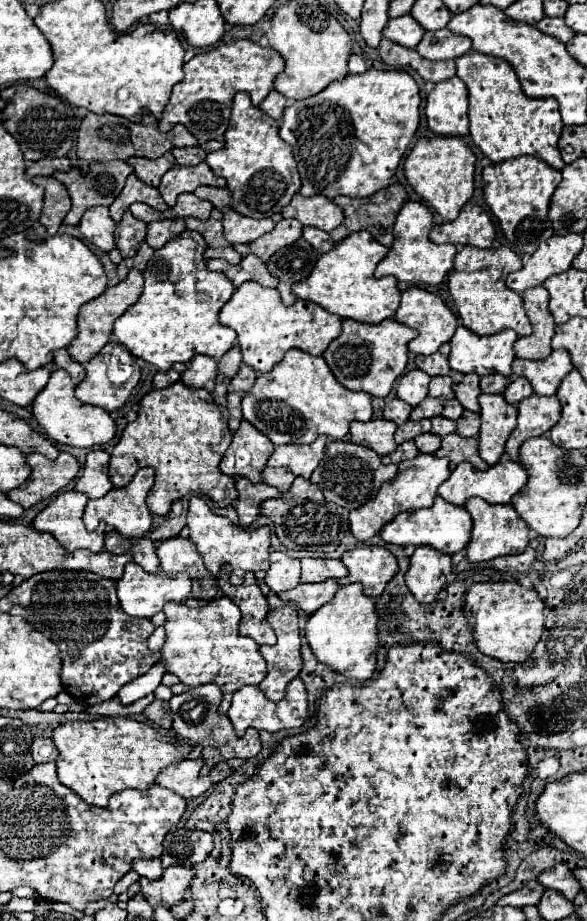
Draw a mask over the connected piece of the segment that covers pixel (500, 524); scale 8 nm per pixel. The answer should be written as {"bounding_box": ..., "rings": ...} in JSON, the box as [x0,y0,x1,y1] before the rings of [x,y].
{"bounding_box":[466,499,528,561],"rings":[[[470,499],[466,505],[468,513],[474,519],[474,529],[472,529],[472,539],[466,547],[468,559],[470,561],[490,561],[502,555],[518,555],[528,547],[528,525],[520,519],[516,509],[506,503],[506,505],[492,505],[486,503],[484,499]]]}

